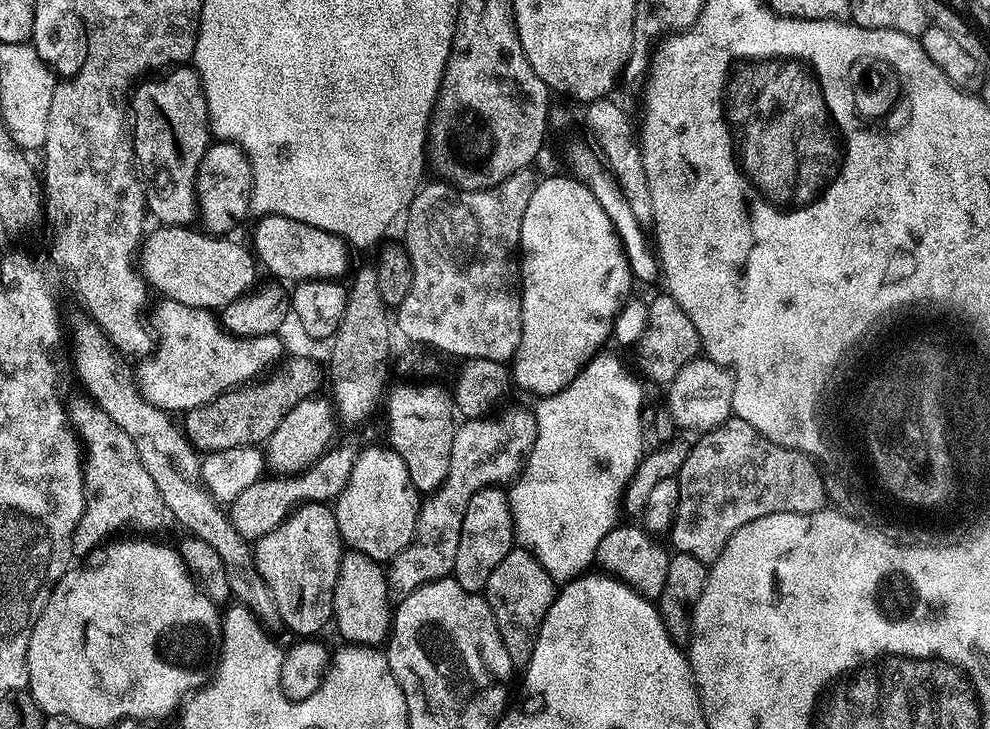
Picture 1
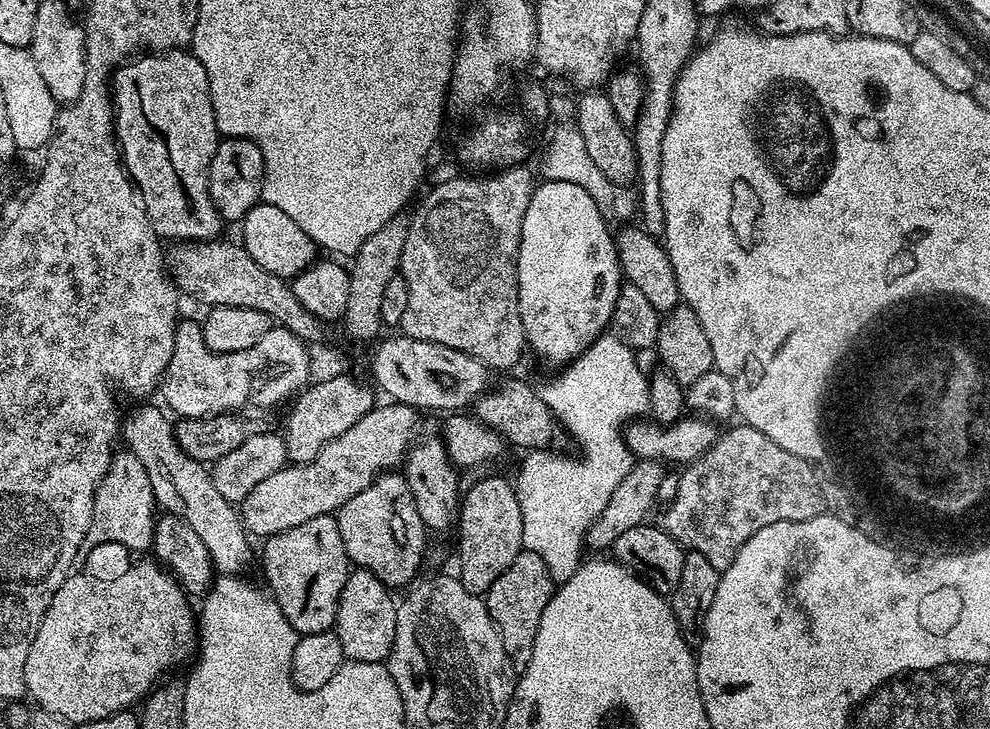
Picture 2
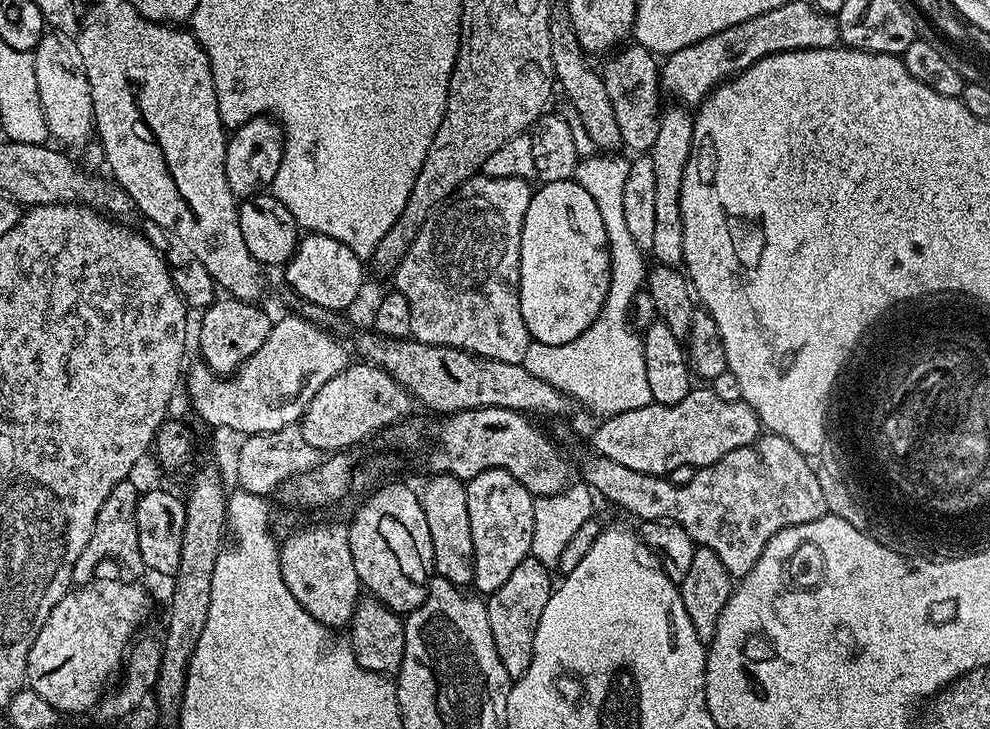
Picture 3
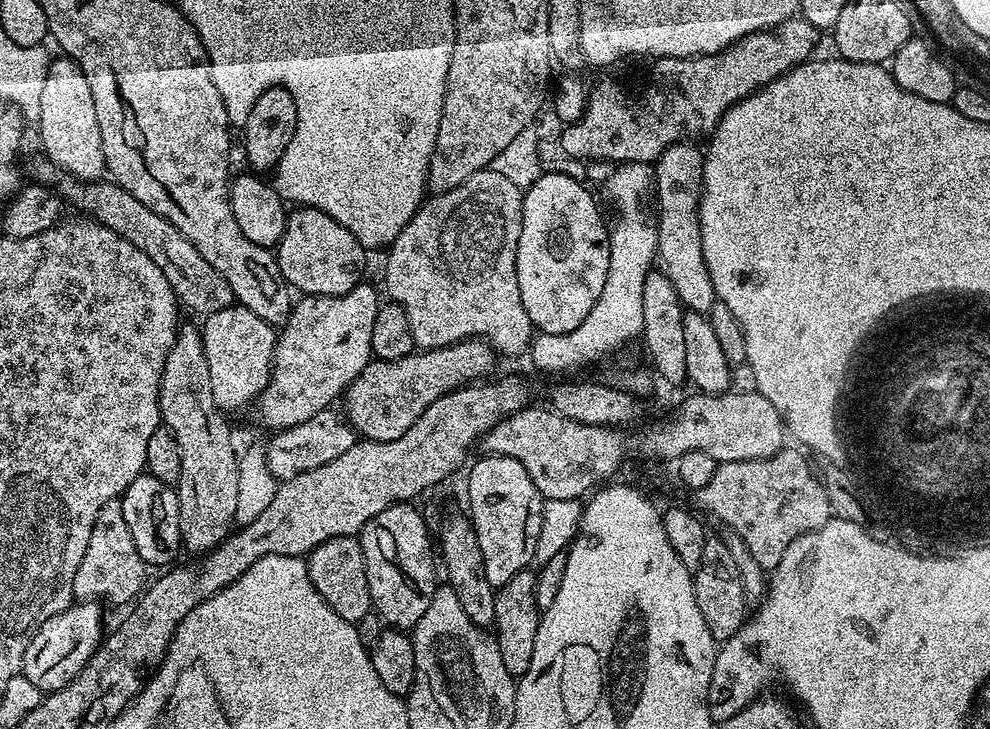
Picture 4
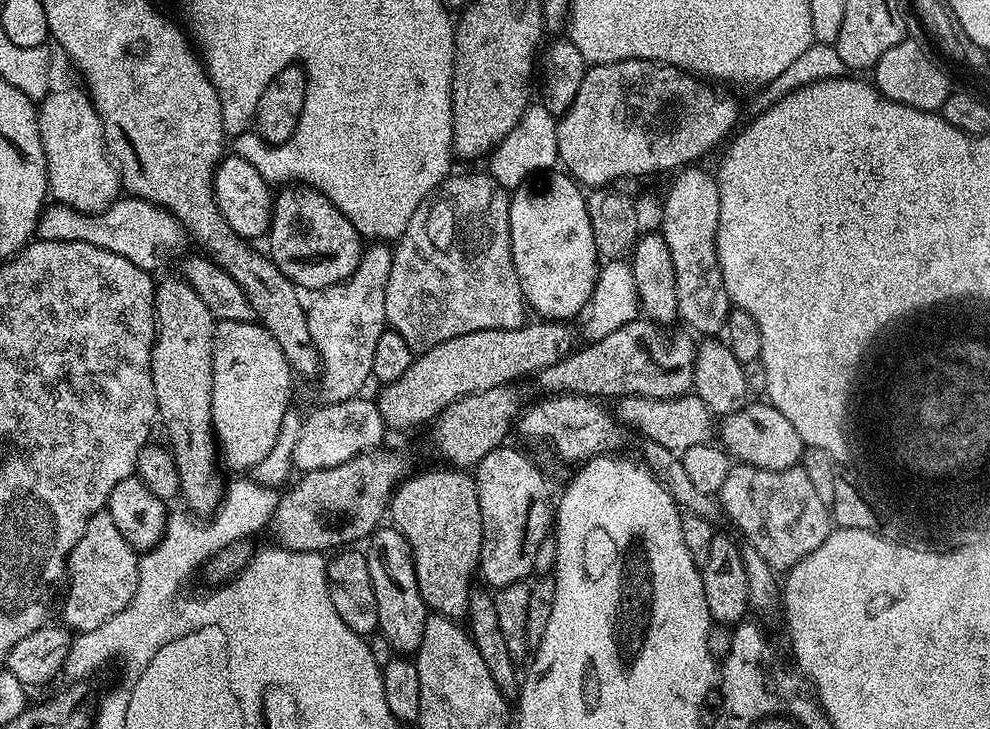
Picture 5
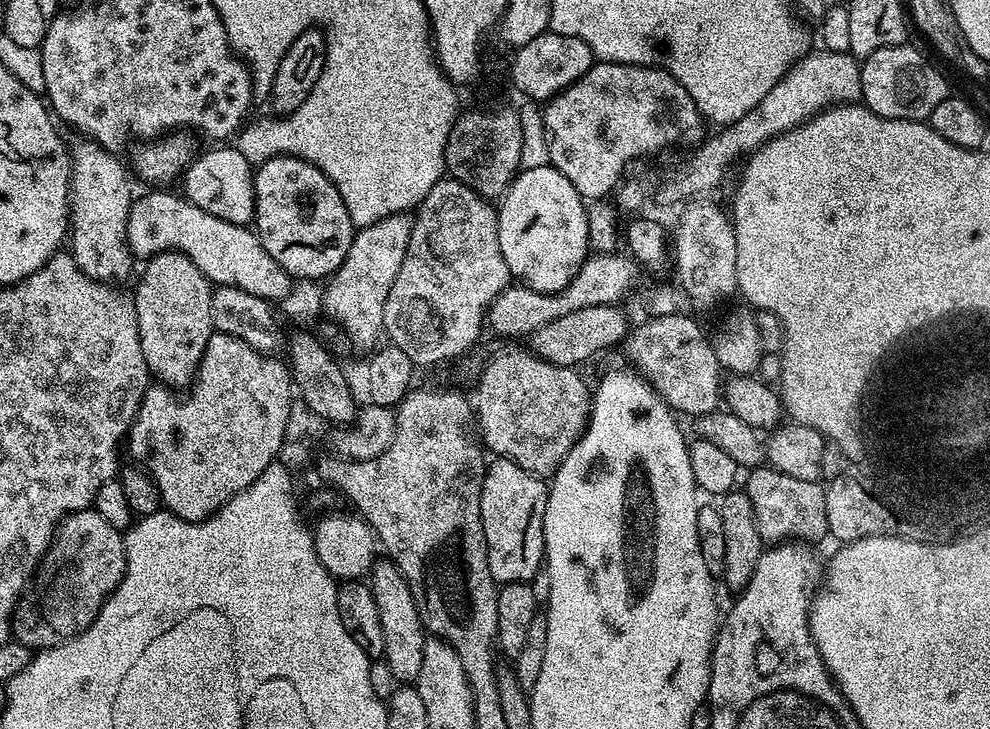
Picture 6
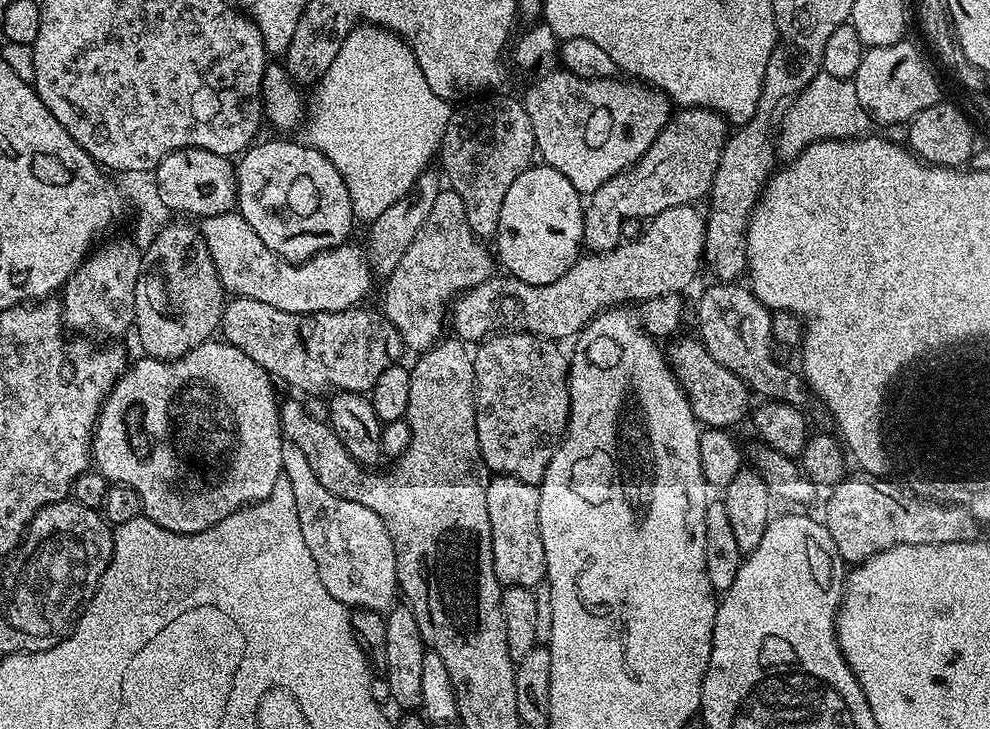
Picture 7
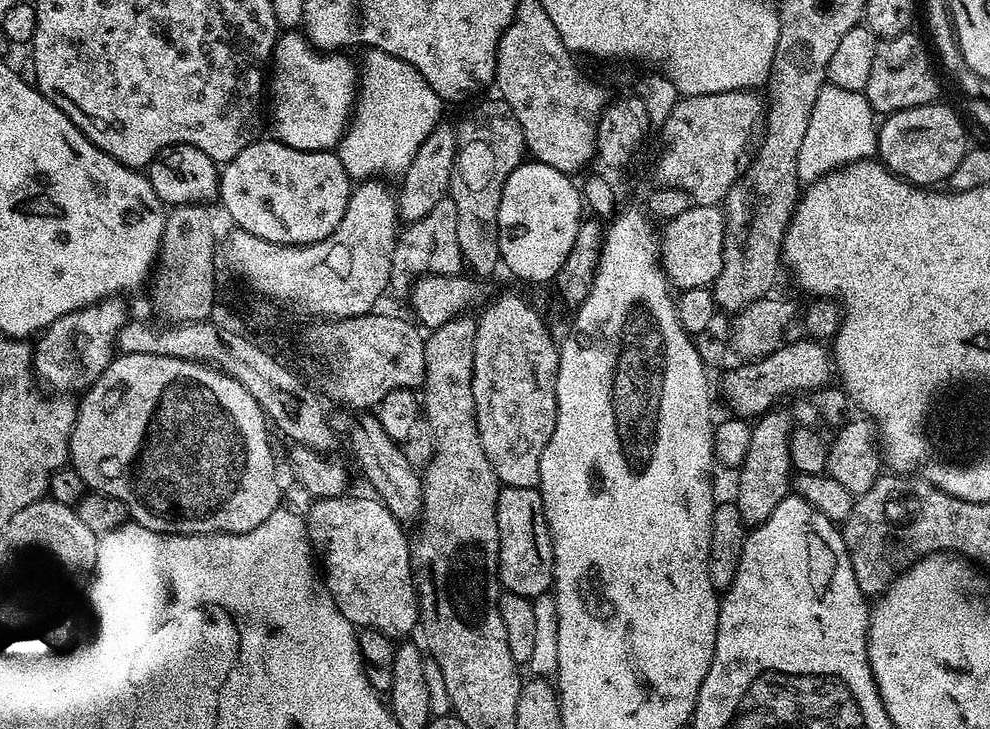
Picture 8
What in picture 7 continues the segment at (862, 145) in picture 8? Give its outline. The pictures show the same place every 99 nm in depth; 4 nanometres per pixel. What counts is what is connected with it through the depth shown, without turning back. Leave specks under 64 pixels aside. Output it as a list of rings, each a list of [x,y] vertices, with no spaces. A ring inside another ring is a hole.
[[[823,70],[796,95],[787,108],[788,113],[781,124],[779,121],[778,135],[775,137],[779,159],[784,162],[790,162],[799,152],[806,150],[806,146],[819,140],[847,140],[869,131],[870,117],[862,102],[858,102],[855,83],[836,78]]]

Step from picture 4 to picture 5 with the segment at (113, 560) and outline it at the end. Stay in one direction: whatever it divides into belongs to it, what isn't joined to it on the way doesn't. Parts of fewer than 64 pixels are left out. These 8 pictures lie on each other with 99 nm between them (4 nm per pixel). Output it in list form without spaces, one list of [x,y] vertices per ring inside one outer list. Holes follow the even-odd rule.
[[[107,510],[94,513],[88,519],[88,525],[82,534],[82,538],[78,538],[74,550],[70,550],[68,555],[68,571],[66,573],[68,597],[64,600],[63,627],[76,634],[98,630],[98,626],[102,626],[102,622],[110,622],[110,618],[114,618],[114,614],[126,610],[126,606],[134,598],[134,594],[138,590],[139,565],[140,556],[136,549],[130,546],[130,542],[126,542],[126,538],[122,538],[122,533],[119,532],[118,526],[114,526],[114,518],[110,518]]]

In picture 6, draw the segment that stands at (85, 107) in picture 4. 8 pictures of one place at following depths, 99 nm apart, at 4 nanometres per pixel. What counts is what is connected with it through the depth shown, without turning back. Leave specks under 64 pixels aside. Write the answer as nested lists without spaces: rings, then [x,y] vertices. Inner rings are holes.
[[[87,138],[71,145],[72,186],[70,189],[70,254],[92,280],[116,282],[132,272],[134,257],[128,248],[128,209],[134,193],[128,185],[129,169],[120,165],[119,155],[107,152]]]

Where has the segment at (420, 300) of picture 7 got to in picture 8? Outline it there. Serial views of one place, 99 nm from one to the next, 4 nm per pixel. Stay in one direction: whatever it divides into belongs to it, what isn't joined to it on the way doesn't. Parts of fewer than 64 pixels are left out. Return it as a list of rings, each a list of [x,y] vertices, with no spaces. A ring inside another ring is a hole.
[[[446,198],[426,214],[426,218],[418,218],[407,225],[408,228],[399,233],[392,255],[391,291],[407,293],[417,276],[428,273],[459,276],[465,271],[462,250],[458,246],[458,210],[454,210],[454,202]]]

